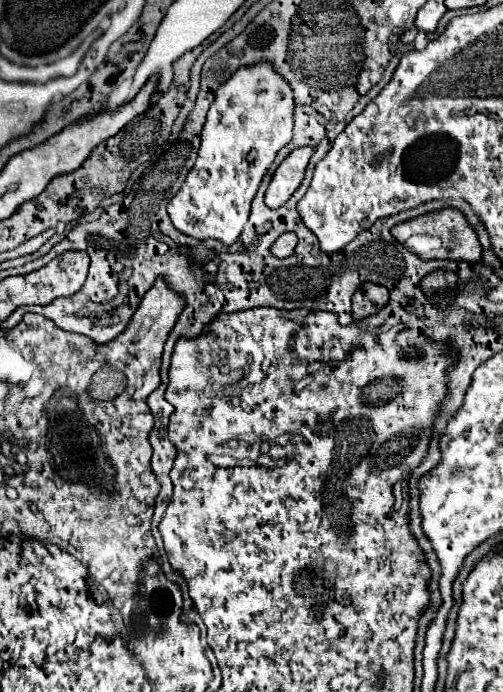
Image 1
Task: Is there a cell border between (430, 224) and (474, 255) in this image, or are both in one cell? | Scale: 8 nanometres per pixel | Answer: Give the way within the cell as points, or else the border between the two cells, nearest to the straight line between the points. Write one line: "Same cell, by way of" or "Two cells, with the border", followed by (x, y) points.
Same cell, by way of (453, 241)

